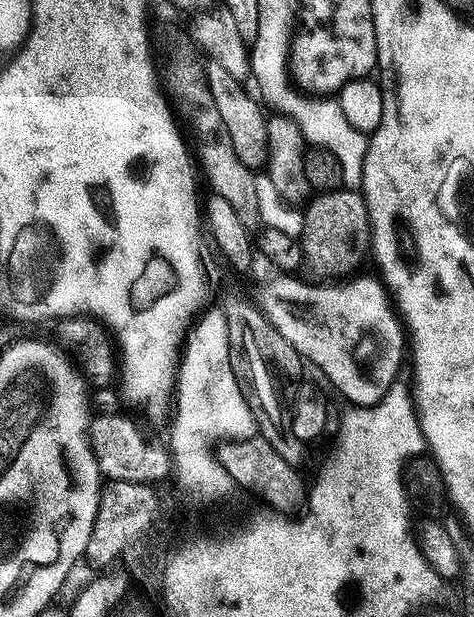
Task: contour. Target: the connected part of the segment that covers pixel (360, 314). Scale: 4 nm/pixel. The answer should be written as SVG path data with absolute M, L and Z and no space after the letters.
M289 273L278 276L255 298L256 306L269 318L271 325L281 328L283 337L287 337L297 351L307 353L308 362L310 359L329 378L330 385L343 398L349 399L345 401L358 407L370 407L379 402L402 374L401 358L407 355L407 335L385 284L377 277L353 277L348 281L329 281L318 285L316 282L304 283L301 279L293 279L297 277Z

